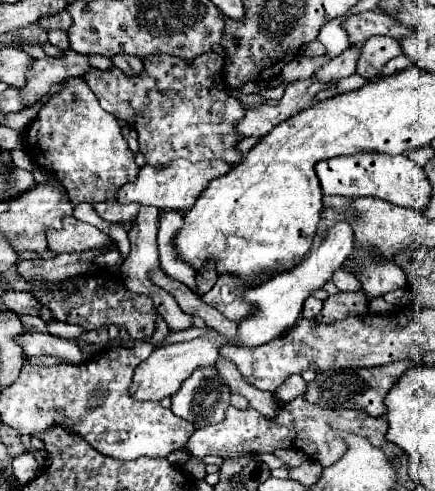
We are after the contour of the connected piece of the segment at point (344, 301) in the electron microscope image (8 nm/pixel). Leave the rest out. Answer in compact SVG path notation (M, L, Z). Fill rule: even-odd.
M339 292L325 300L325 308L317 314L317 322L335 322L347 316L359 316L367 312L365 294L359 292Z

